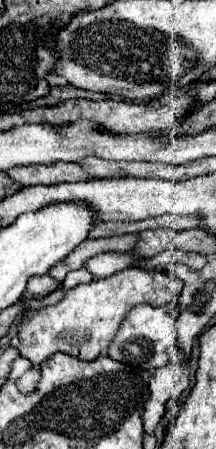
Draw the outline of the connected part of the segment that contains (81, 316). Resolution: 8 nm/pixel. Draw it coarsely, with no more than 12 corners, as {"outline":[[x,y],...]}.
{"outline":[[130,267],[68,289],[16,325],[20,355],[86,361],[130,307],[172,301],[166,271]]}

